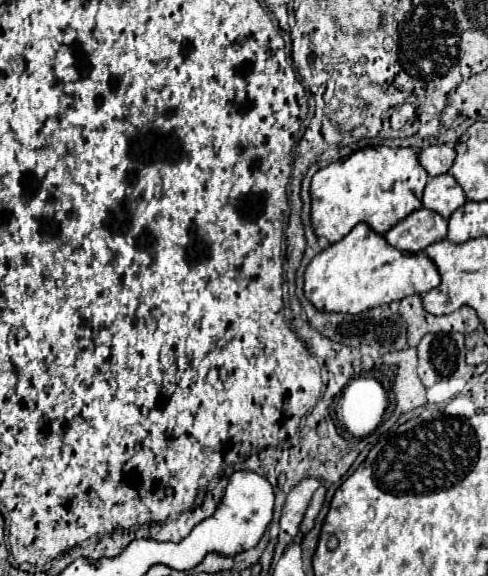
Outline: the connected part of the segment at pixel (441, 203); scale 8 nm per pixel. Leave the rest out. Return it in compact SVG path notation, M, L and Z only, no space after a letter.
M440 174L430 178L424 188L422 206L438 212L442 218L450 218L450 214L464 202L466 202L464 192L450 174Z

